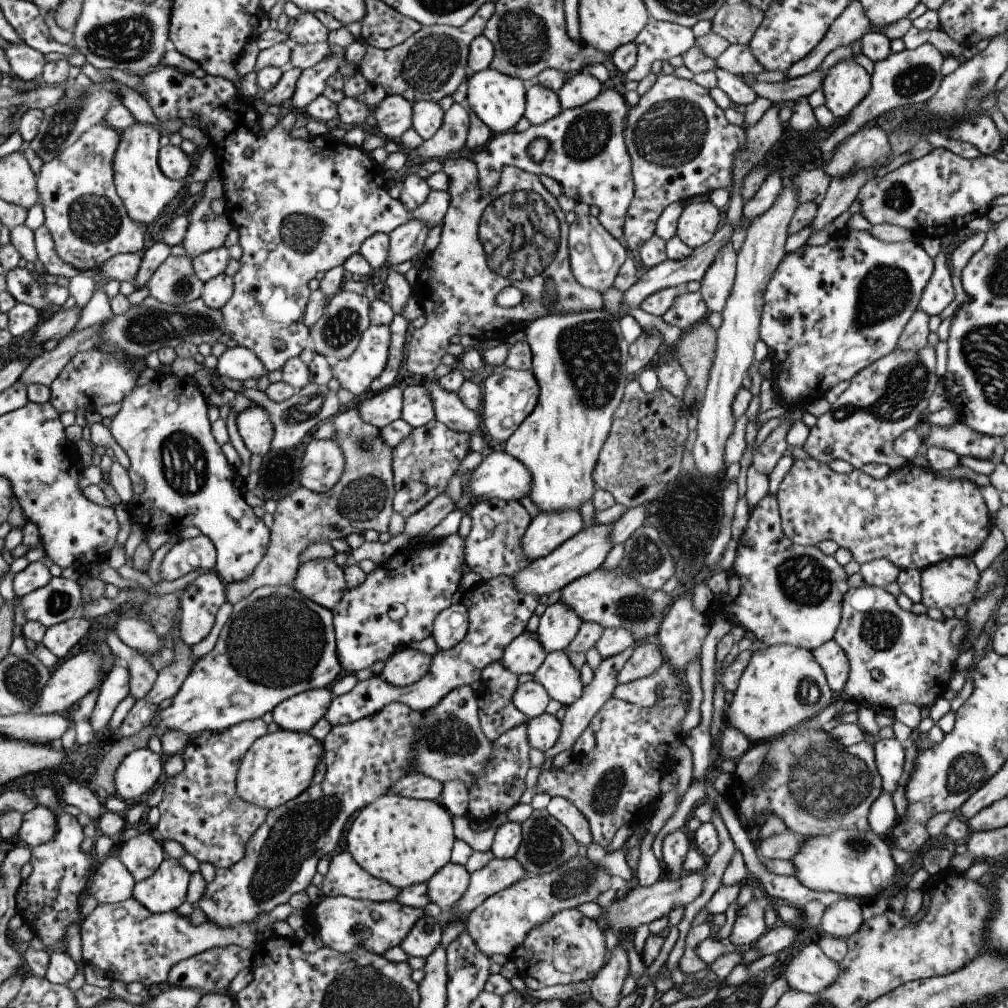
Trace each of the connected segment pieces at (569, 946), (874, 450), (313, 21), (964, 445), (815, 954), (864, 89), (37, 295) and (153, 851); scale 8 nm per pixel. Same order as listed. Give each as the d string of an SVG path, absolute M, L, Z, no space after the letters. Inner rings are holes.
M564 909L547 922L529 930L523 943L509 957L515 963L519 976L532 977L544 987L586 982L592 979L603 966L605 954L604 930L577 909Z
M927 344L921 350L911 352L896 346L887 356L871 362L849 380L849 386L839 394L829 410L817 418L815 426L809 429L807 439L802 445L803 450L816 462L828 464L832 460L843 460L855 469L861 469L863 464L868 463L885 464L890 470L904 466L907 462L895 454L893 442L903 432L916 428L921 423L926 415L928 399L938 381L933 347Z
M302 12L289 23L286 35L291 44L309 45L326 42L328 31L312 13Z
M961 422L949 426L949 428L929 425L929 432L925 438L927 447L941 446L941 448L955 452L959 458L971 456L982 460L991 459L995 444L994 438L975 433Z
M809 944L785 964L779 975L785 978L789 989L817 994L837 980L839 970L838 963L827 958L817 944Z
M852 58L835 62L821 80L824 106L841 120L865 98L871 86L870 75Z
M13 268L5 273L5 291L16 303L27 304L42 312L49 306L63 306L69 294L63 282L37 284L25 268Z
M140 833L123 842L118 858L131 878L141 881L155 873L165 855L161 845L149 835Z

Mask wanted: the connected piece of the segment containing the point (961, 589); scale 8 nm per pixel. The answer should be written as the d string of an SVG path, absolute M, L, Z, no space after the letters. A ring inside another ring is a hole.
M971 557L933 564L920 572L920 603L947 614L957 606L968 606L974 600L979 574Z

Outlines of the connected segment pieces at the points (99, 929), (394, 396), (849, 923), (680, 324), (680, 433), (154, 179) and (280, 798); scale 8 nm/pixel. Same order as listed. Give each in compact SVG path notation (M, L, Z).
M130 897L116 904L98 904L83 919L79 930L80 954L83 963L99 968L105 975L110 974L110 979L121 980L125 985L136 981L143 984L146 991L155 990L165 986L169 968L182 959L228 945L252 950L256 944L256 928L257 920L231 928L219 928L207 921L193 926L188 917L174 911L148 912Z
M387 388L371 398L365 398L356 410L365 424L382 429L400 419L402 401L402 391L399 388Z
M849 897L839 898L837 902L831 902L829 906L825 906L819 931L833 938L845 940L847 936L857 932L861 924L859 901Z
M683 289L671 304L671 308L662 315L662 319L668 325L679 328L681 332L687 332L693 324L706 320L708 314L699 292L688 292Z
M636 377L629 378L593 468L595 487L609 492L614 502L625 509L650 503L667 482L680 474L683 446L688 436L685 414L680 400L673 398L665 388L658 385L654 392L645 394Z
M135 123L120 132L119 146L113 154L112 170L116 196L121 200L125 214L131 222L139 222L148 229L151 223L157 221L159 214L168 206L178 190L182 188L181 180L169 180L159 170L158 137L160 130L150 124Z
M278 729L257 738L243 758L235 774L235 794L257 808L273 809L293 800L311 784L315 766L323 755L323 745L308 732L289 732Z

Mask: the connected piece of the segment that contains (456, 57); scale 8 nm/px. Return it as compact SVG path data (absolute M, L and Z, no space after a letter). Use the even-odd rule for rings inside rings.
M485 2L462 26L451 27L442 25L423 26L415 34L409 36L401 44L389 49L377 49L367 45L363 58L356 65L356 71L361 74L369 85L380 85L387 96L401 96L411 105L415 102L438 103L443 97L451 96L468 76L467 56L469 44L479 35L482 35L487 20L495 11L493 2Z

